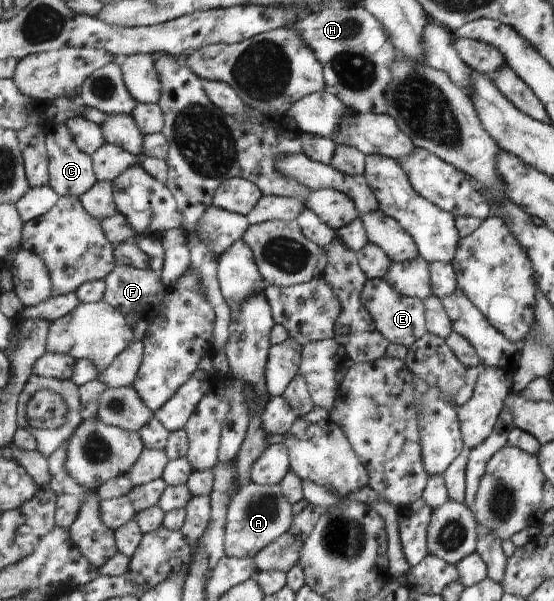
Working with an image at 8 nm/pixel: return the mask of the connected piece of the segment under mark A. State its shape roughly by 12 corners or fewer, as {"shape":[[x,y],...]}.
{"shape":[[245,483],[226,511],[224,551],[254,557],[291,528],[280,485]]}

